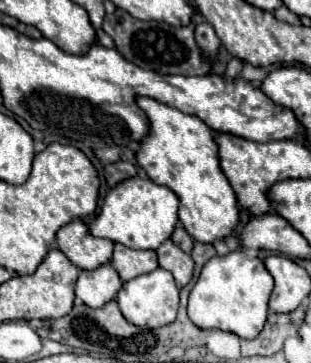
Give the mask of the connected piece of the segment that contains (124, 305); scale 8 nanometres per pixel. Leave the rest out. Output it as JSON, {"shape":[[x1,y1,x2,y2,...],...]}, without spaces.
{"shape":[[157,267,151,273,139,275,131,281,123,283,123,287,117,293,117,303,127,321,131,321,133,325,139,325,139,327,155,329,155,327,163,327,163,325,175,321,177,307,179,307,179,289,175,285,171,273]]}

